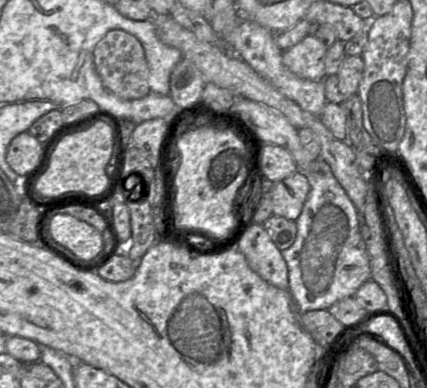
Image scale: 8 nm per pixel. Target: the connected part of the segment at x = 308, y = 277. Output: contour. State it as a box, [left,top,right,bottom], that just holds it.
[281,158,371,313]

